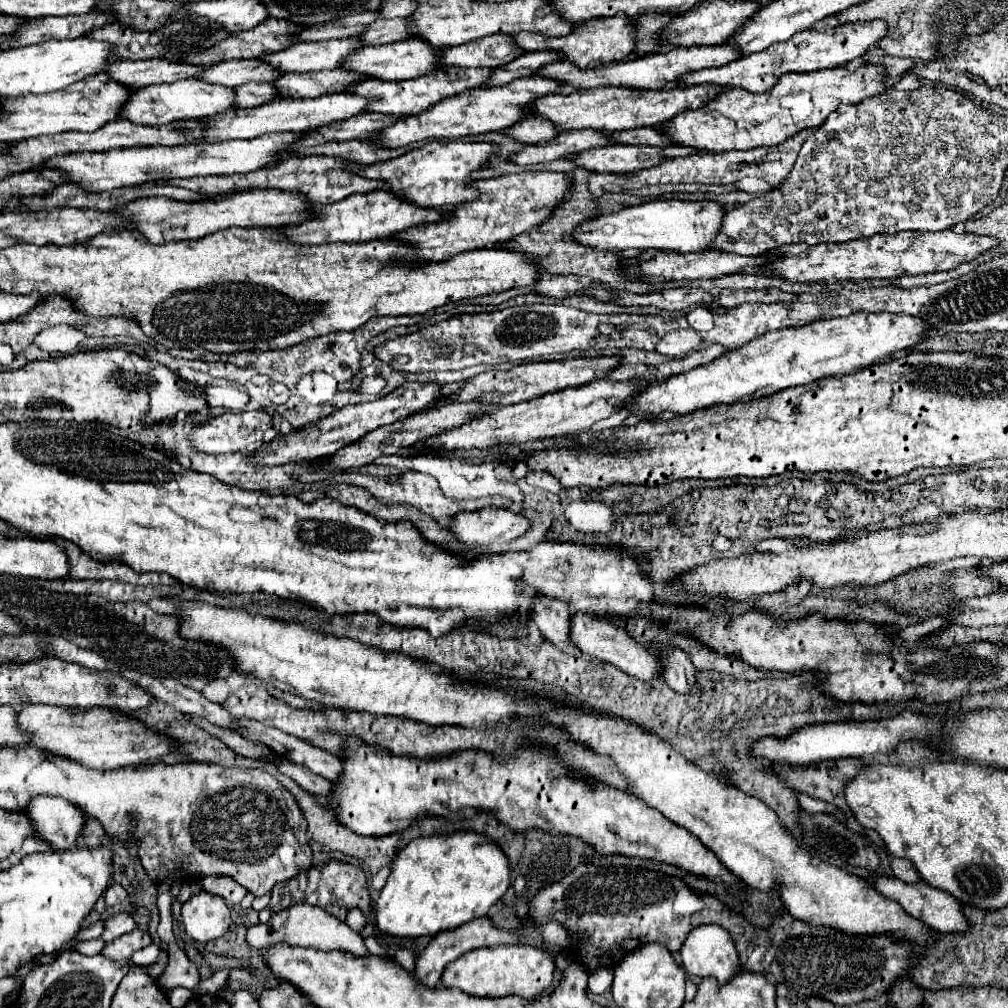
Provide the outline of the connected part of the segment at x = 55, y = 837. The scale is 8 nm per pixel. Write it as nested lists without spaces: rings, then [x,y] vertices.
[[[40,796],[26,808],[28,818],[34,822],[40,838],[48,840],[54,848],[72,848],[86,828],[86,814],[80,806],[64,802],[64,798]]]

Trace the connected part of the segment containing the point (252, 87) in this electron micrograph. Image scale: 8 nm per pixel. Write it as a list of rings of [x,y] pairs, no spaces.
[[[244,84],[236,88],[236,106],[240,108],[248,108],[248,106],[262,106],[264,102],[272,102],[280,98],[280,94],[276,94],[276,86],[272,84]]]

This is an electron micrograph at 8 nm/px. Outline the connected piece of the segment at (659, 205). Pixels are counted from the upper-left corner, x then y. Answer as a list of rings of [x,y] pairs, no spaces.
[[[654,200],[626,208],[616,214],[600,214],[592,222],[576,228],[574,238],[584,246],[614,248],[614,250],[668,250],[668,252],[702,252],[720,230],[726,206],[718,202],[682,202]]]

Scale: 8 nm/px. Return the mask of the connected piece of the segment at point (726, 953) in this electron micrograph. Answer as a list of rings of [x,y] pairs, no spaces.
[[[704,924],[694,928],[682,950],[682,966],[692,976],[712,976],[720,986],[728,984],[740,972],[740,960],[730,934],[718,924]]]

